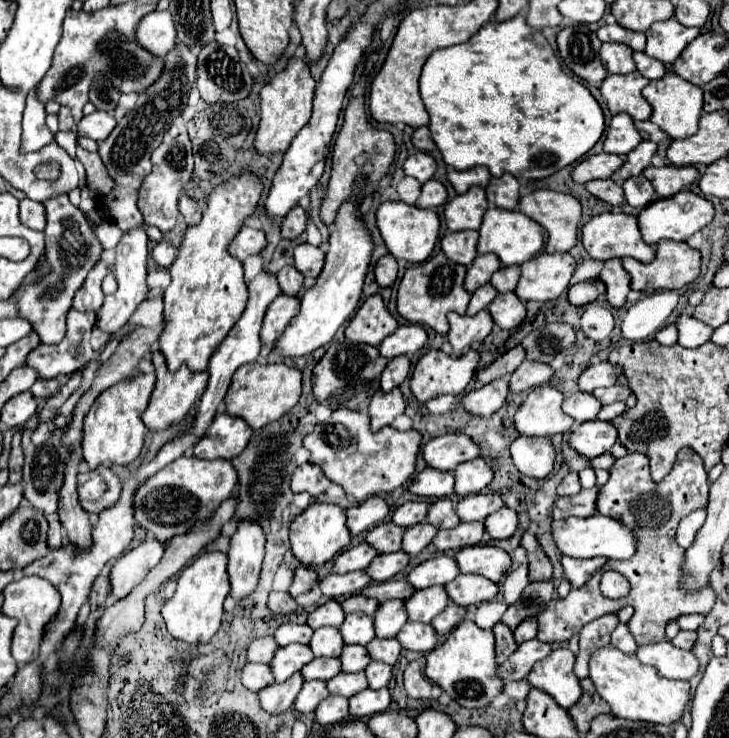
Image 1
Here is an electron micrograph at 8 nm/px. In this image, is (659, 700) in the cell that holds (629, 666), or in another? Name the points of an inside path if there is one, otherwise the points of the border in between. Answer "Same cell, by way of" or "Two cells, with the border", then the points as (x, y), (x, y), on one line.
Same cell, by way of (643, 685)

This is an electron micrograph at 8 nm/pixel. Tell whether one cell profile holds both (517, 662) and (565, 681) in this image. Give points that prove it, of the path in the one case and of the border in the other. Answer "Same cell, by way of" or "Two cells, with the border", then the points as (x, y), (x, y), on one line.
Two cells, with the border (528, 679), (531, 668), (539, 660), (548, 657), (554, 649)

